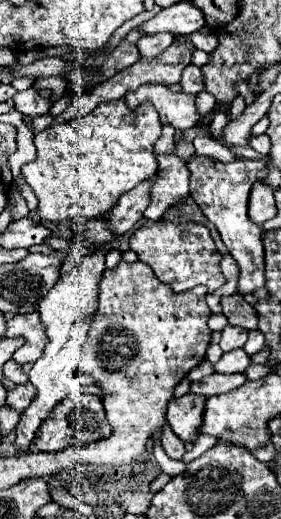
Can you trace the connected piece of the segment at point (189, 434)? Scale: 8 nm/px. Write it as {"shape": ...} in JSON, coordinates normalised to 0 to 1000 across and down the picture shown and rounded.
{"shape":[[[658,759],[644,767],[609,767],[594,778],[587,809],[609,821],[609,829],[658,852],[694,848],[694,825],[715,817],[730,763],[708,759]]]}

